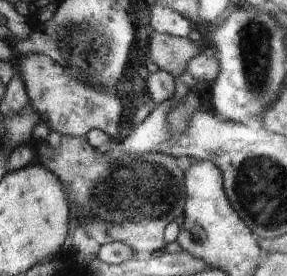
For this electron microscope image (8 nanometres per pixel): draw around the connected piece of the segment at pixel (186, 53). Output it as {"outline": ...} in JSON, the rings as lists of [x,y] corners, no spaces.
{"outline":[[[152,31],[150,33],[150,60],[160,70],[167,71],[176,77],[187,71],[187,65],[193,57],[202,53],[199,50],[200,45],[188,37],[181,38]]]}

